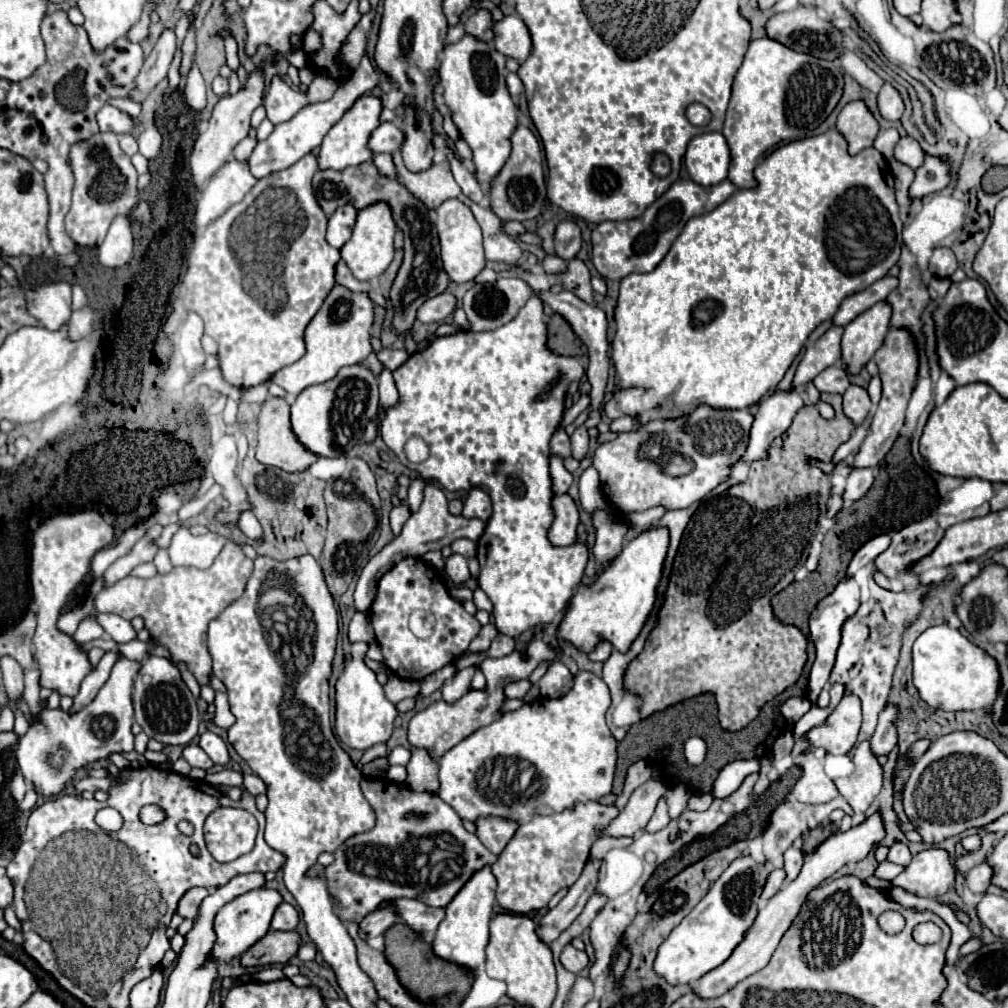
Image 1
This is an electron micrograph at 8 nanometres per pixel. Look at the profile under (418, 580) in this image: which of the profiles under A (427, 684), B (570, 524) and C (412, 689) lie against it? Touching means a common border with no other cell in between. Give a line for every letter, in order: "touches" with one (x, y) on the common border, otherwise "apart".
A: touches (436, 671)
B: apart
C: touches (406, 678)

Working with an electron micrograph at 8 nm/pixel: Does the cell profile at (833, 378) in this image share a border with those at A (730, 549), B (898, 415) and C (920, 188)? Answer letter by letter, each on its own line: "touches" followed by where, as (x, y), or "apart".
A: touches (831, 393)
B: apart
C: apart

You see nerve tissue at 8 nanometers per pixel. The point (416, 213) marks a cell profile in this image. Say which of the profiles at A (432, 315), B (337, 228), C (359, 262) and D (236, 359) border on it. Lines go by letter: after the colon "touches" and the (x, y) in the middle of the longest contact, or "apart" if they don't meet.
A: touches (425, 301)
B: touches (343, 205)
C: touches (388, 205)
D: touches (315, 197)

